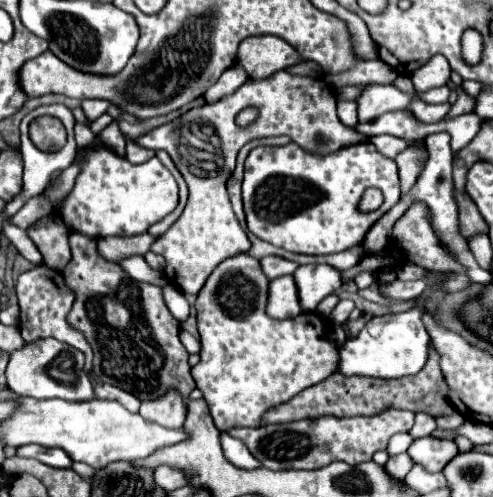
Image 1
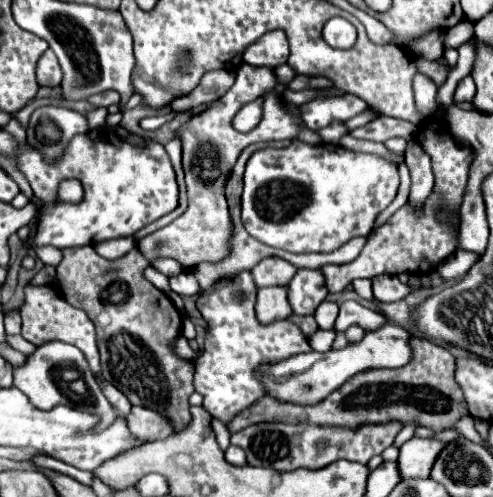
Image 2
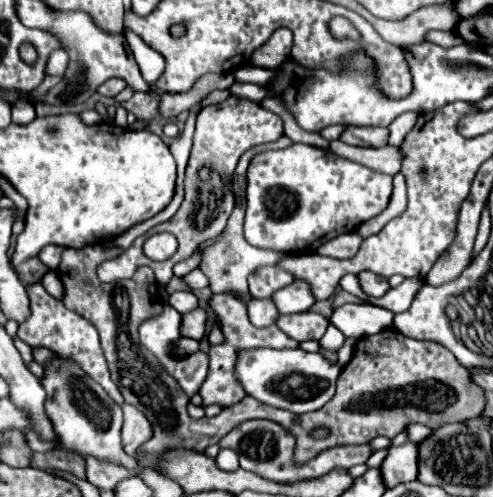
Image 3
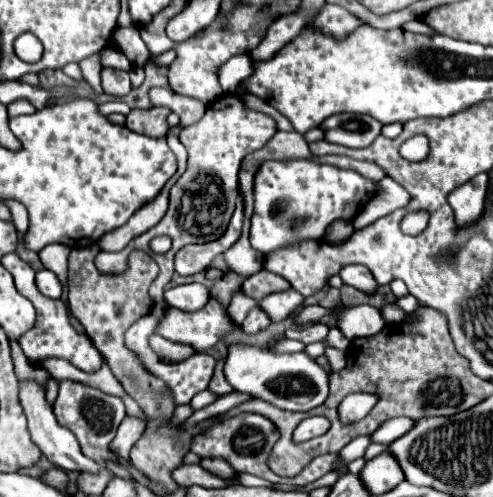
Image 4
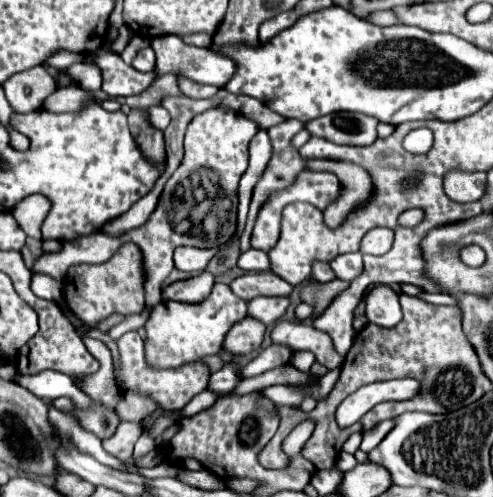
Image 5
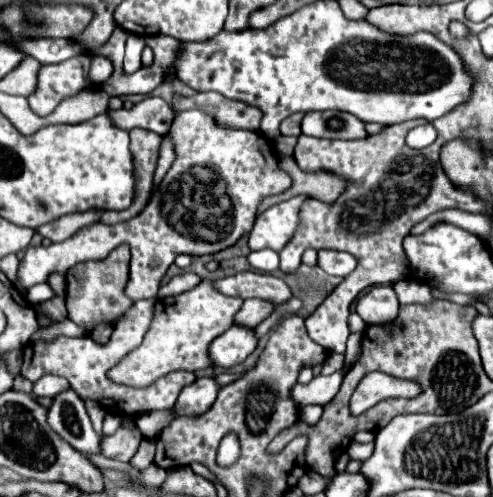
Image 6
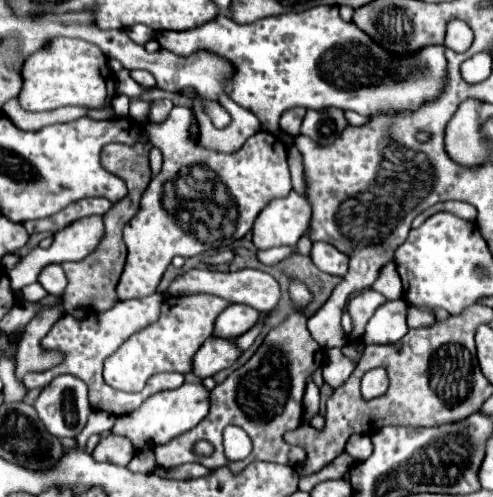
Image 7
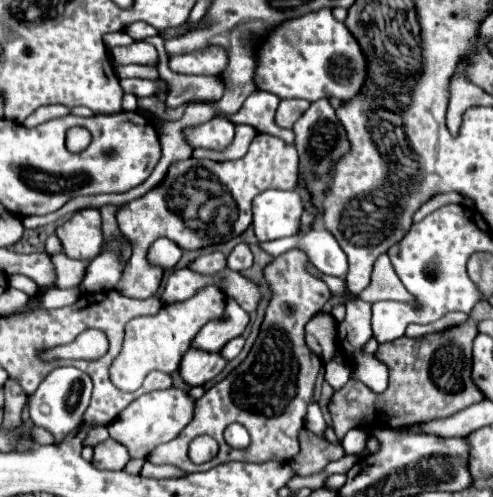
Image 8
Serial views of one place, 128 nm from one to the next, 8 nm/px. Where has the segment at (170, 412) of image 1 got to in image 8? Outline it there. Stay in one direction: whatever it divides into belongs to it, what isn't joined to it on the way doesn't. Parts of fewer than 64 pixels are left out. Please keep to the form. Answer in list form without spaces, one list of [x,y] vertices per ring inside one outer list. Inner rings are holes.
[[[108,438],[106,442],[100,442],[94,448],[92,464],[98,470],[122,470],[128,460],[130,460],[128,450],[122,444],[116,444],[112,438]]]

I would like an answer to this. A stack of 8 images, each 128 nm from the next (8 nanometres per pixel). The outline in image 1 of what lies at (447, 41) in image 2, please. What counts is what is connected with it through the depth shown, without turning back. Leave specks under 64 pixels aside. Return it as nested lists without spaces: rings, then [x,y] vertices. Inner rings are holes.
[[[442,54],[432,56],[426,62],[426,66],[420,66],[410,78],[418,92],[428,92],[434,86],[444,86],[450,80],[450,68],[448,68],[446,56]]]

